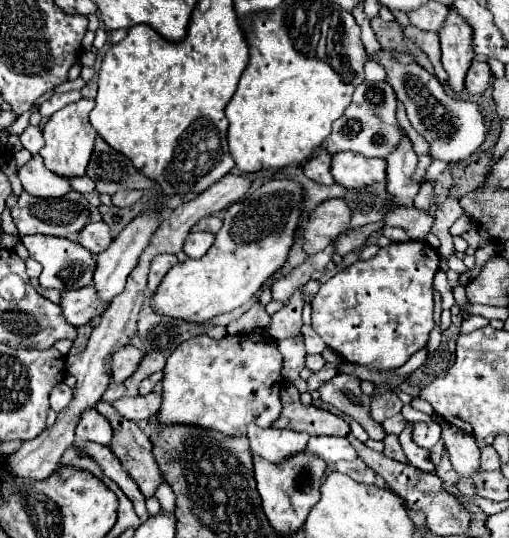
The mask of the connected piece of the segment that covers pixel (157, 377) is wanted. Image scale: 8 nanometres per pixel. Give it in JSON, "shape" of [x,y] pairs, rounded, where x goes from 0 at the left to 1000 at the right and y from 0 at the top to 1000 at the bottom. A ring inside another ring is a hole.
{"shape":[[[312,690],[312,693],[301,693],[297,701],[281,704],[281,708],[277,708],[277,716],[273,716],[273,734],[289,734],[289,730],[297,730],[297,727],[305,723],[308,708],[316,708],[316,701],[320,701],[320,693]]]}

